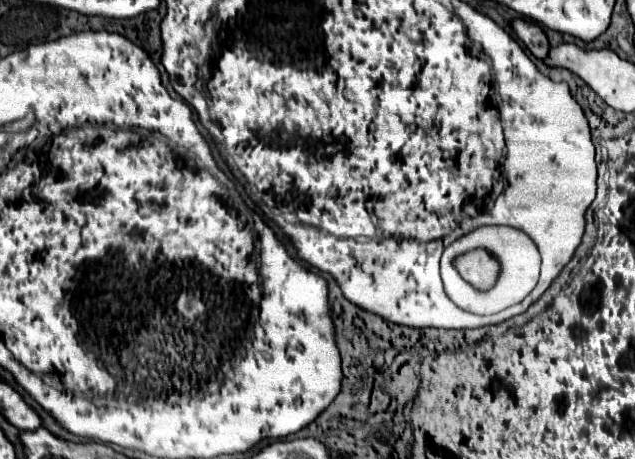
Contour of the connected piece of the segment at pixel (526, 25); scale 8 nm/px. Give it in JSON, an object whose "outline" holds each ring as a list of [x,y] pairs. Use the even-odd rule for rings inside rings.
{"outline":[[[513,19],[511,27],[513,27],[515,35],[525,43],[525,47],[537,59],[543,59],[543,55],[549,51],[549,41],[547,41],[545,33],[533,21],[523,21],[523,19]]]}

